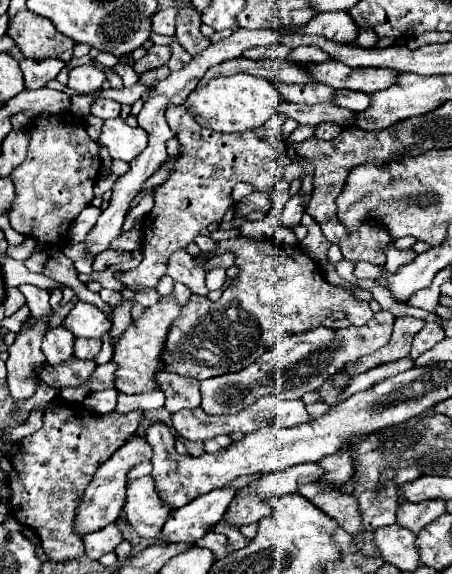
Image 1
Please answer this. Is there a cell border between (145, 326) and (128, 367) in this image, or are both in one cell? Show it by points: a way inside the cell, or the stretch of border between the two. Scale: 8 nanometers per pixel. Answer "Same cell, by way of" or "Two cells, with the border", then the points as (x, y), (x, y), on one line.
Same cell, by way of (129, 349)

